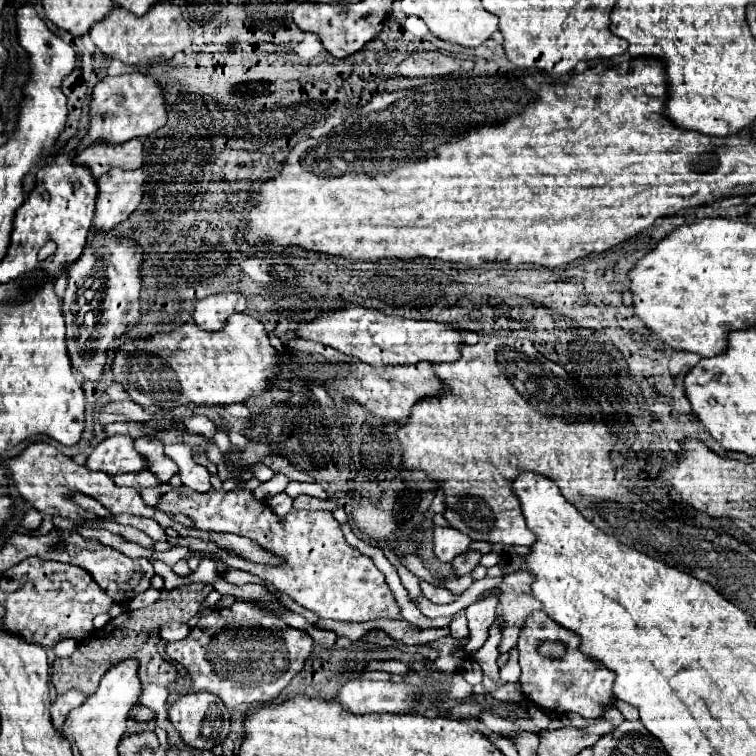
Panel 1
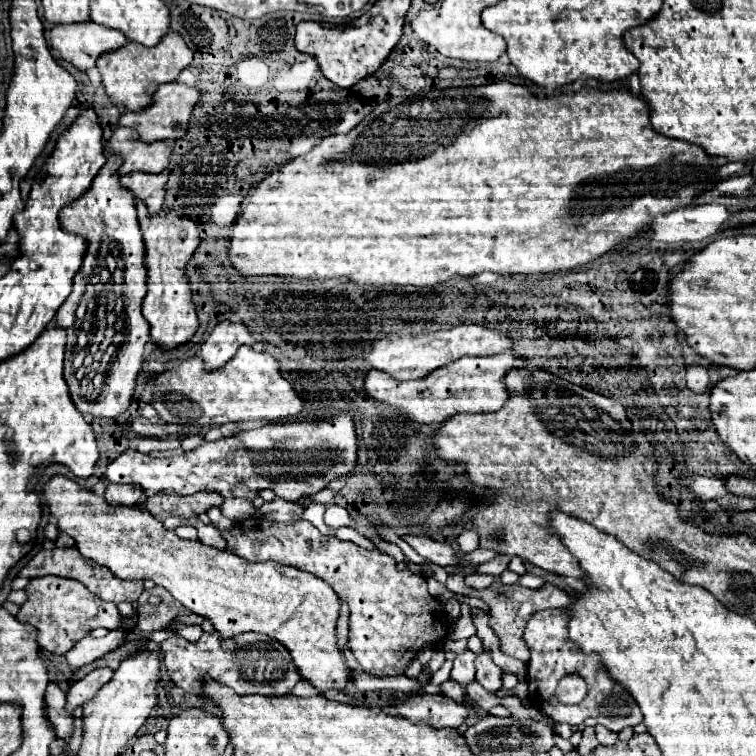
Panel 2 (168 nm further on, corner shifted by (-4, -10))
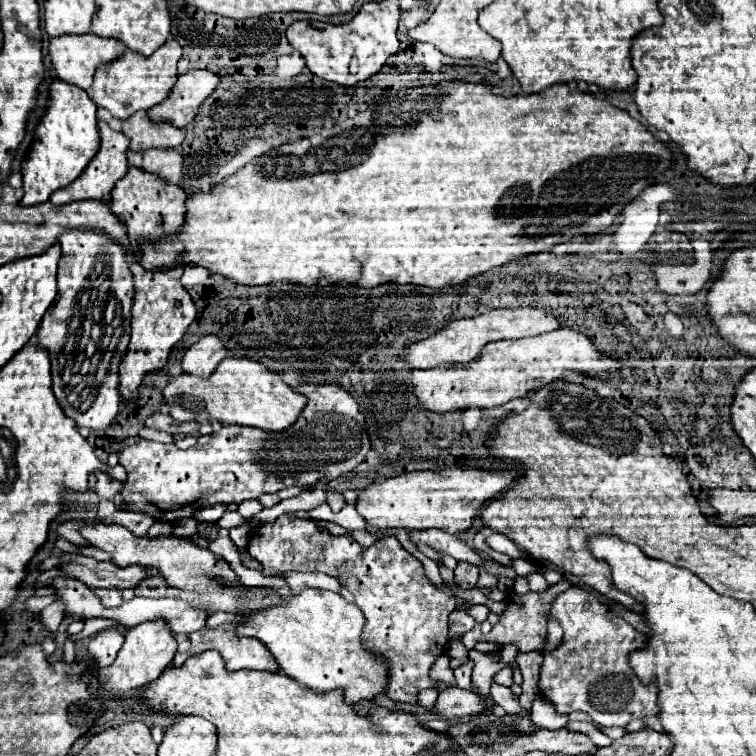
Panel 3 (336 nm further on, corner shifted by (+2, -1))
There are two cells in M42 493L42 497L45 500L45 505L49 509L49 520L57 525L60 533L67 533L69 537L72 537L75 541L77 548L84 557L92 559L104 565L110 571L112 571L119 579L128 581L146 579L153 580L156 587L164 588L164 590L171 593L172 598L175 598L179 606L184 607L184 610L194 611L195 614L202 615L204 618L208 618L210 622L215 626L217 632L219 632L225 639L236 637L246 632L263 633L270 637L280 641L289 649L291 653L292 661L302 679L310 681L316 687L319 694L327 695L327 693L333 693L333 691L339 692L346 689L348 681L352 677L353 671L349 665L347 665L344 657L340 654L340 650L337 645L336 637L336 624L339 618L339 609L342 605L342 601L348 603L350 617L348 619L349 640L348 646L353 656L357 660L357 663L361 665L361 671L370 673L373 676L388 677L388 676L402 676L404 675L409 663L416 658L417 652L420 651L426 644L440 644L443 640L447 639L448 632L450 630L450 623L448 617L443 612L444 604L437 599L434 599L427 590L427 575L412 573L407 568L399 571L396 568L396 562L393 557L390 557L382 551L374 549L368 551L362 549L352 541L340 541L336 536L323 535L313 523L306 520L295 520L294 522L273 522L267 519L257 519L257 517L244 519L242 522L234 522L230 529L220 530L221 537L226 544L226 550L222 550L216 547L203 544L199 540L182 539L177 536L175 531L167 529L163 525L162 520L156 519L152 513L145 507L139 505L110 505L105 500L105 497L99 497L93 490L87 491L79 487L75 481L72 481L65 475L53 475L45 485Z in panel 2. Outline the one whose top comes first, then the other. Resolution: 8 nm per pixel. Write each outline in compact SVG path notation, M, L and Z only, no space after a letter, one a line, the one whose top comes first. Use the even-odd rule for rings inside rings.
M56 474L51 476L49 482L47 482L47 485L45 485L44 488L45 489L43 489L41 493L45 500L45 505L49 509L50 522L54 522L54 525L57 525L60 533L67 533L69 537L74 539L75 543L77 543L77 548L79 548L80 553L84 555L84 557L96 561L99 565L104 565L110 569L116 577L119 577L119 579L128 581L141 580L142 582L146 579L153 580L156 587L164 588L164 590L171 593L172 598L175 598L177 604L184 607L184 610L194 611L195 614L208 618L215 626L217 632L219 632L225 639L236 637L236 635L246 632L256 632L263 633L271 639L280 641L285 645L285 647L287 647L287 649L289 649L293 664L297 668L302 679L310 681L310 683L316 687L319 694L327 695L327 693L333 693L333 691L339 692L346 689L346 685L352 677L353 671L351 667L347 665L344 657L339 652L340 650L337 645L335 629L342 601L339 600L339 597L335 594L335 591L330 587L330 585L327 585L327 583L318 579L315 575L312 575L307 571L302 571L302 569L296 569L295 567L287 566L276 561L253 562L243 558L243 556L237 555L236 553L231 553L227 550L203 544L203 542L199 540L191 541L189 539L182 539L176 535L174 530L167 529L167 527L163 525L162 520L156 519L155 516L153 516L153 514L145 507L140 507L139 505L110 505L105 500L105 497L99 497L94 490L87 491L87 489L82 489L79 487L79 484L72 481L69 477L65 477L65 475Z
M253 517L234 522L230 529L220 530L220 534L225 541L226 550L231 553L253 562L276 561L302 569L330 585L339 600L349 605L348 646L357 663L361 665L361 671L381 678L402 676L421 648L429 643L438 645L447 639L450 630L449 618L443 612L444 604L434 599L427 590L427 575L416 575L407 568L399 571L395 559L380 550L368 551L352 541L340 541L336 536L323 535L313 523L306 520L273 522Z

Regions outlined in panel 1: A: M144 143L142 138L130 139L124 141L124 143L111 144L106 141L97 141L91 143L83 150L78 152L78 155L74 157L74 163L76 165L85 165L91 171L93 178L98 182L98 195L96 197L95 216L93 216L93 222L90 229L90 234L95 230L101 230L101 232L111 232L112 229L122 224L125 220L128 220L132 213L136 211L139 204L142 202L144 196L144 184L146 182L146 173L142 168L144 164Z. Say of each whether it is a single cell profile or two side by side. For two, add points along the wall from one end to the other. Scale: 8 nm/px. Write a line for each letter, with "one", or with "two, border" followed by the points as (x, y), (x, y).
A: two, border (141, 168), (124, 170), (113, 167), (96, 180)

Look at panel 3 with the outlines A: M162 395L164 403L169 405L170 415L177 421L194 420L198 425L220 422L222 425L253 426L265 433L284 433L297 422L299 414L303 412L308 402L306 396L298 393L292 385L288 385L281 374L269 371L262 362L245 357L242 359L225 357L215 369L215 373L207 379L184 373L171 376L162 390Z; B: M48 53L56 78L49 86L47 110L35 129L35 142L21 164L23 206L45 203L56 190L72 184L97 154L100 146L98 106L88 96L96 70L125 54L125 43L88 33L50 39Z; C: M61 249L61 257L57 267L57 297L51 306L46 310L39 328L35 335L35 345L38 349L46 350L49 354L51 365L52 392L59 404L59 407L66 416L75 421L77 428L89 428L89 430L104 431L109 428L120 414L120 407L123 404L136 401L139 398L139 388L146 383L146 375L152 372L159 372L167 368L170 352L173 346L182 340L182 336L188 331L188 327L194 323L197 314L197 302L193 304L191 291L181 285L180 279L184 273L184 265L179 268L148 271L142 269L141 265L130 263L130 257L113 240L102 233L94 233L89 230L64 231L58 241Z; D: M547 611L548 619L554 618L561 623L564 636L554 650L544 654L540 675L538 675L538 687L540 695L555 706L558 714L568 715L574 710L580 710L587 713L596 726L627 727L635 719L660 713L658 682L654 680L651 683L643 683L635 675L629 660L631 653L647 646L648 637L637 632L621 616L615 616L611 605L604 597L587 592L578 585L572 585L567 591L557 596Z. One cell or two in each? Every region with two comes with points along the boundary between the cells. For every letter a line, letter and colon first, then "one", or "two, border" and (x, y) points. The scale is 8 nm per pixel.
A: one
B: two, border (55, 78), (72, 83), (86, 91)
C: two, border (130, 263), (133, 300), (129, 339), (117, 370), (117, 391), (123, 403)
D: one

